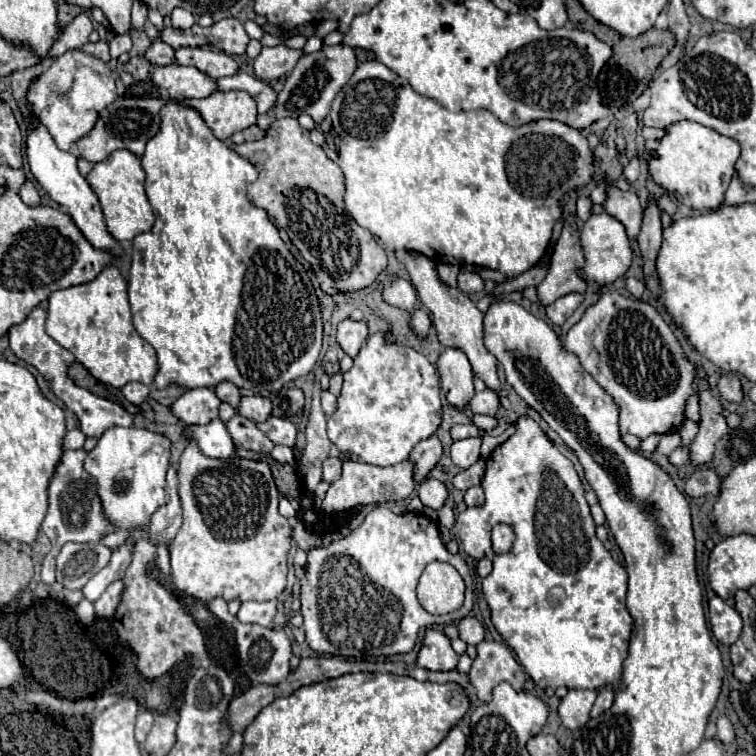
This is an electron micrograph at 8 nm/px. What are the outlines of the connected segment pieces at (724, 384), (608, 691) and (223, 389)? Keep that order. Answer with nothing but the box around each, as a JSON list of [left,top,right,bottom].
[[717,374,743,402],[591,688,615,718],[215,382,241,408]]

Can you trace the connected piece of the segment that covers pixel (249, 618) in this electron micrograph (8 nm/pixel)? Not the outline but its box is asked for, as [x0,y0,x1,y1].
[237,598,277,626]

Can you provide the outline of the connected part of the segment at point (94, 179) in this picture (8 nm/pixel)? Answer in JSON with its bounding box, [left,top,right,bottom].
[87,150,155,242]

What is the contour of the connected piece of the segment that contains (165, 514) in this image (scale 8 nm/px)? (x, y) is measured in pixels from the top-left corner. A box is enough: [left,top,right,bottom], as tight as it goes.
[149,466,181,544]

